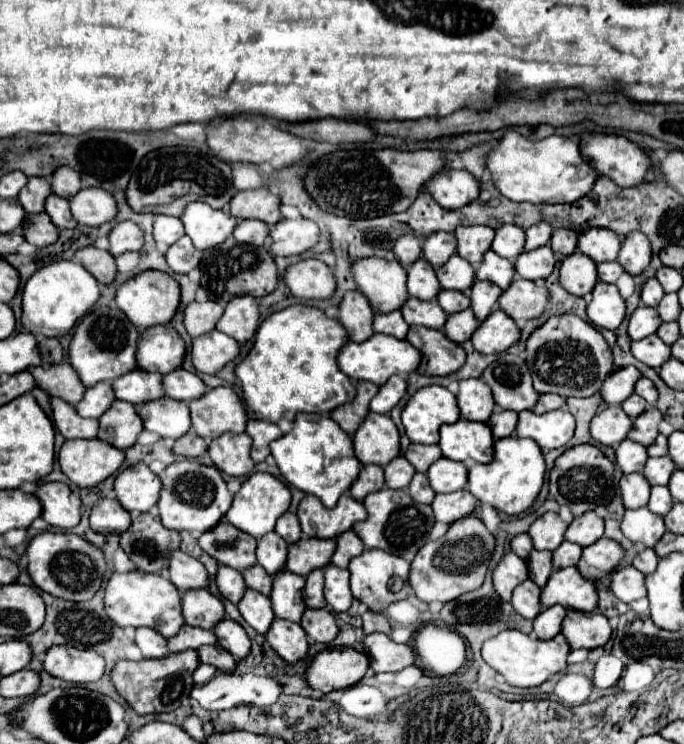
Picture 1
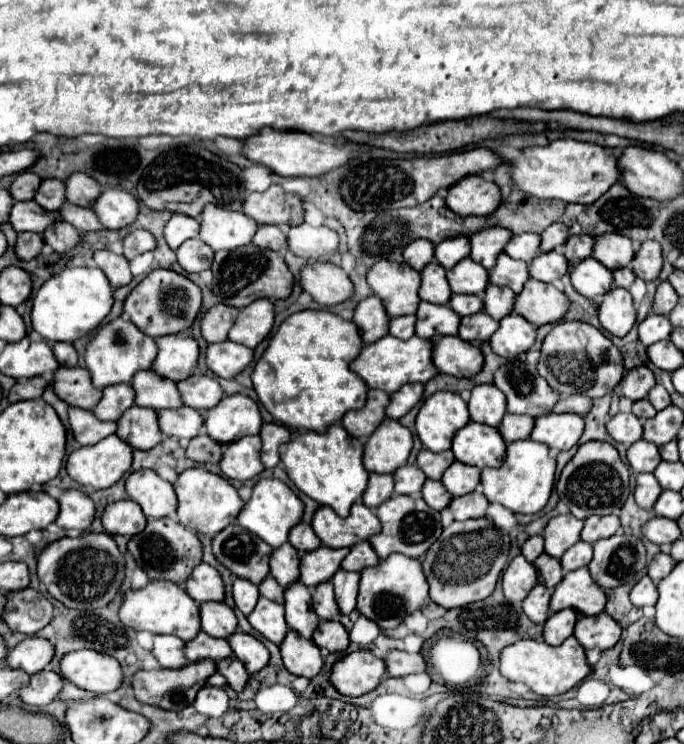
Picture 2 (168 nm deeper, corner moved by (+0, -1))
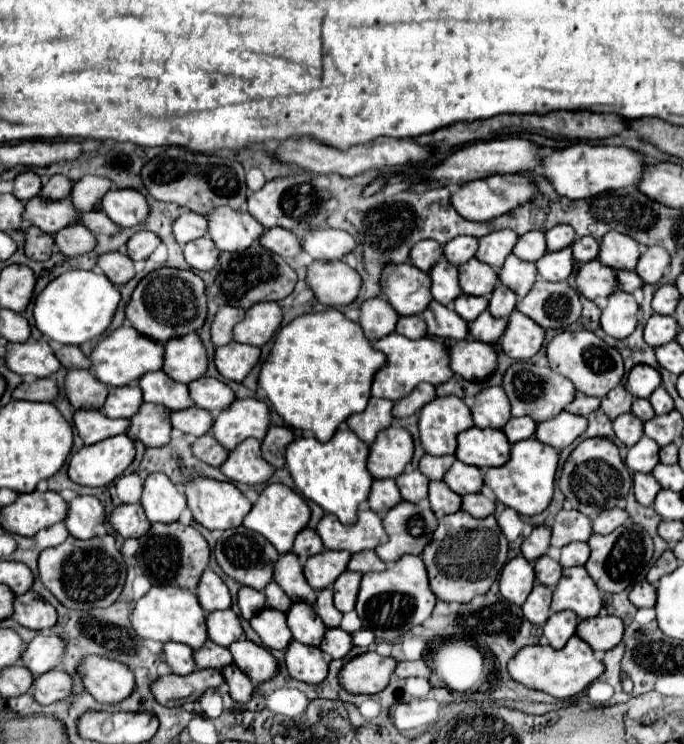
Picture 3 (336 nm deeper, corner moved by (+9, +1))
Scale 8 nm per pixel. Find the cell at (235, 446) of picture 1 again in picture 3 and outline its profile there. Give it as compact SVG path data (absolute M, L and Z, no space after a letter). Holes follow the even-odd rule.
M247 439L229 453L225 465L221 465L221 471L231 481L255 485L255 483L267 483L273 477L275 467L263 459L261 441Z

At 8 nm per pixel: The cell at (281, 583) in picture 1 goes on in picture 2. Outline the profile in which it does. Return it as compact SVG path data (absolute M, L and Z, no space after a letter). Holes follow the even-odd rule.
M296 581L284 589L284 609L286 609L288 627L298 631L306 639L312 639L314 627L318 625L318 615L314 615L314 611L310 611L312 597L304 583Z

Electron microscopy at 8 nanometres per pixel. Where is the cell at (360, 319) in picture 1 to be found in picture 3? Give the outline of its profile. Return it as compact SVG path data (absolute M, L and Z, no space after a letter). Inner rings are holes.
M375 297L375 299L367 299L361 305L361 319L359 325L365 331L365 337L373 343L379 341L383 337L387 337L389 333L395 331L399 313L389 305L389 301Z

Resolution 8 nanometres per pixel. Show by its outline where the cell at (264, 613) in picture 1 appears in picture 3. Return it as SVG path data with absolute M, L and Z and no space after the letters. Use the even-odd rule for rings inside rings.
M267 607L257 613L257 617L253 617L249 623L261 637L263 645L269 649L287 649L287 645L293 641L287 617L277 609Z

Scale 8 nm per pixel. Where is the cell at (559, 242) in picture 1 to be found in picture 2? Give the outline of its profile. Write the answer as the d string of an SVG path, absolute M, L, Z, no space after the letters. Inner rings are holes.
M570 235L564 243L564 257L574 265L586 257L590 257L594 239L590 235Z

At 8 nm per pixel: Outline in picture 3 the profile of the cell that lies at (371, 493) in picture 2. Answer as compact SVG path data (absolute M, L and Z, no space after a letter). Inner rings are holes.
M375 479L373 493L369 493L369 501L367 501L369 507L375 513L379 513L383 517L389 509L393 509L401 501L403 501L403 497L401 497L399 487L397 487L397 483L393 479L385 479L385 481Z

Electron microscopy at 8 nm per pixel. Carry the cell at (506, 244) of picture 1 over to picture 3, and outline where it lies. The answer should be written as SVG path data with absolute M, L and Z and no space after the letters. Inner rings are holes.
M529 231L519 237L513 253L519 259L525 261L539 261L547 253L547 243L545 243L545 233L541 231Z

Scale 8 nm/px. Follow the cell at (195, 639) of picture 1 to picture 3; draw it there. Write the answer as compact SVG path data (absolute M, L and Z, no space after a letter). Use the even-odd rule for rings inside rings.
M207 641L199 651L195 651L195 661L199 669L223 669L233 663L233 655L227 647Z

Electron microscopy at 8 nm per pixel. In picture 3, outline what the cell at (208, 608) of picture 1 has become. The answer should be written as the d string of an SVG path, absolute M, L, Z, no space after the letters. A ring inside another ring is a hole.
M231 609L219 611L219 613L209 613L207 615L207 629L209 629L209 639L221 647L229 647L235 641L245 639L241 621Z

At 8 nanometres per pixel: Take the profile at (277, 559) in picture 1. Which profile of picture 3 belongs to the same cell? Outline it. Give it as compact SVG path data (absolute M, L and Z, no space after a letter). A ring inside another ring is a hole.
M285 553L277 561L277 573L275 583L281 585L281 589L291 597L291 601L301 601L307 605L313 605L317 599L317 593L309 587L309 583L303 577L303 567L295 553Z

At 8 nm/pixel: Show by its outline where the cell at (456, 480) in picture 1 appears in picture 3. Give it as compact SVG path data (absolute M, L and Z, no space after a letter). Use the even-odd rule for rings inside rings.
M455 461L453 467L449 469L449 473L445 475L445 483L457 495L479 493L483 487L483 471L479 467L467 465L463 461Z

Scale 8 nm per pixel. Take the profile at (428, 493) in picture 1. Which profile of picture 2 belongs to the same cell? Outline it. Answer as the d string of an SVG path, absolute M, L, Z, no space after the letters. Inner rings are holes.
M426 479L424 487L422 487L422 497L436 511L442 511L444 507L448 507L448 503L452 499L452 495L442 487L442 483L434 481L434 479Z

